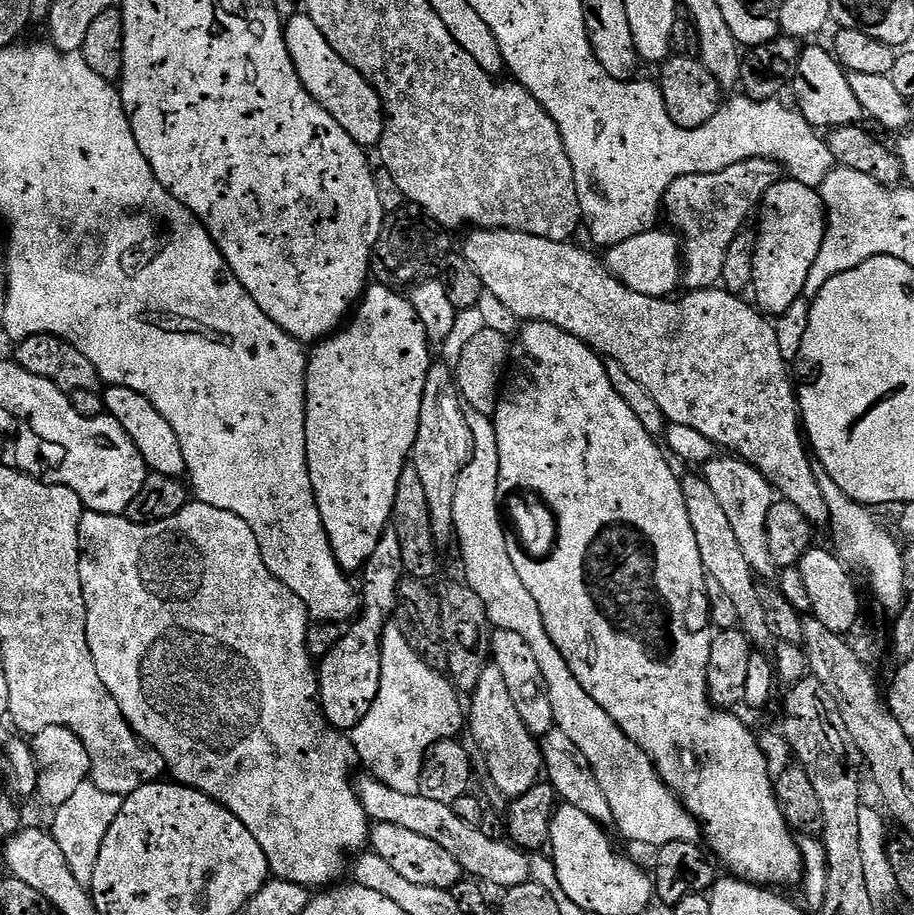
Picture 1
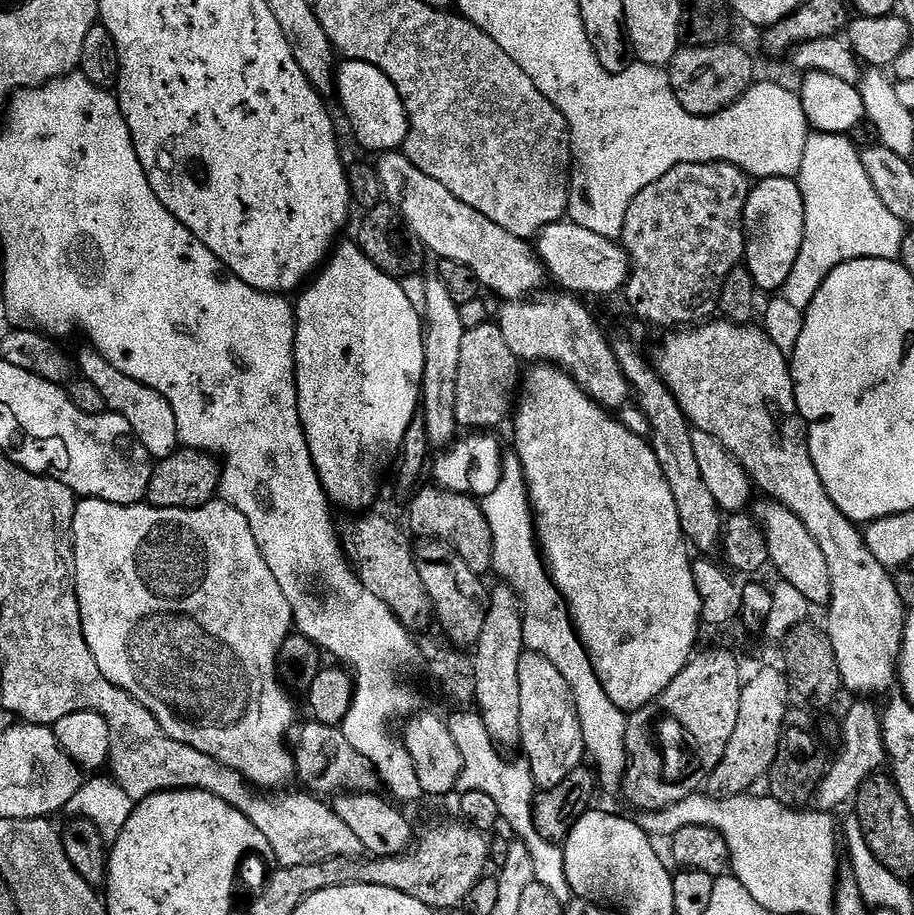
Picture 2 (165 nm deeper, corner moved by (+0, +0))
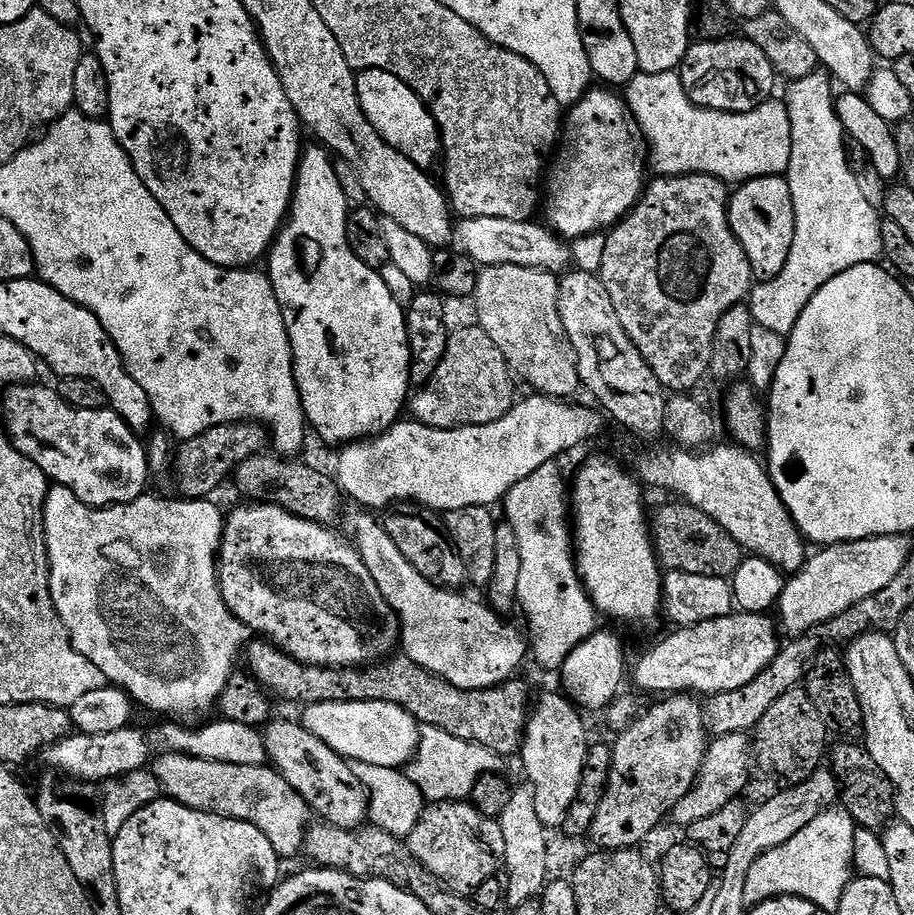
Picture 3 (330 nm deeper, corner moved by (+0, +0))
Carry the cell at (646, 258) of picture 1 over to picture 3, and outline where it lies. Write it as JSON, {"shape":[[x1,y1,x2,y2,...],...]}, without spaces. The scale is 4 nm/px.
{"shape":[[510,218,461,219,454,228,454,240,459,251,477,266,526,266,543,272,564,274,572,264,571,247,551,228,532,220,514,222]]}

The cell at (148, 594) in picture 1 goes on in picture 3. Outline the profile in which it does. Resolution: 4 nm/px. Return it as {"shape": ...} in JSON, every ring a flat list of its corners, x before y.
{"shape":[[52,486,48,489,46,506,44,507,44,537,48,547,48,565,50,566,50,590,54,598,54,606,66,626,72,639,72,645,117,688,123,688,137,705,149,708,152,712,161,712,164,718,179,722,185,726,196,726,207,721,217,707,220,695,226,690,228,681,237,671,236,659,241,659,250,640,248,625,232,613,228,603,224,601,224,592,220,588,218,575,218,557,220,540,224,536,225,513,220,513,211,499,159,500,156,496,145,494,129,504,113,504,110,508,91,508,84,504,68,488]]}

